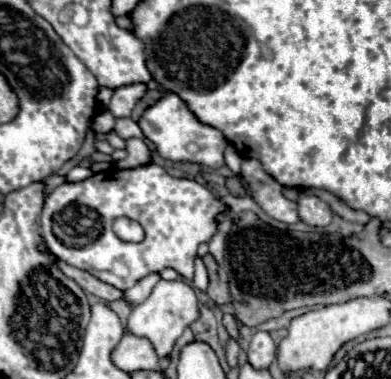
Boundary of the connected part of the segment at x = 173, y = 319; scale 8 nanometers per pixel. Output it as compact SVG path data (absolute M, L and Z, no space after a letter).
M159 280L153 294L143 304L133 308L127 326L129 326L131 334L149 338L159 356L167 356L167 354L171 354L175 340L195 320L199 320L199 302L197 302L195 288L191 284L187 284L185 280L173 280L173 282Z

